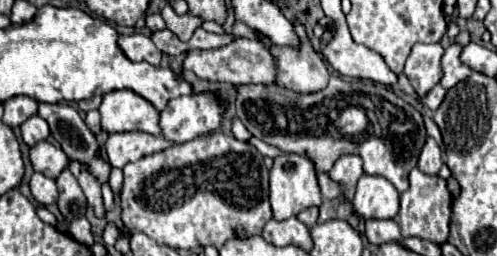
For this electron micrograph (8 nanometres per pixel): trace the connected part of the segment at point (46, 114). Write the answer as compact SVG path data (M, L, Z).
M38 103L38 115L42 119L46 119L46 123L50 125L52 137L60 143L62 151L70 159L88 163L90 173L100 183L108 181L110 163L94 157L94 151L98 149L96 137L90 133L90 129L86 127L86 123L82 121L82 117L78 115L78 111L72 105L68 105L68 103L56 103L56 105Z

